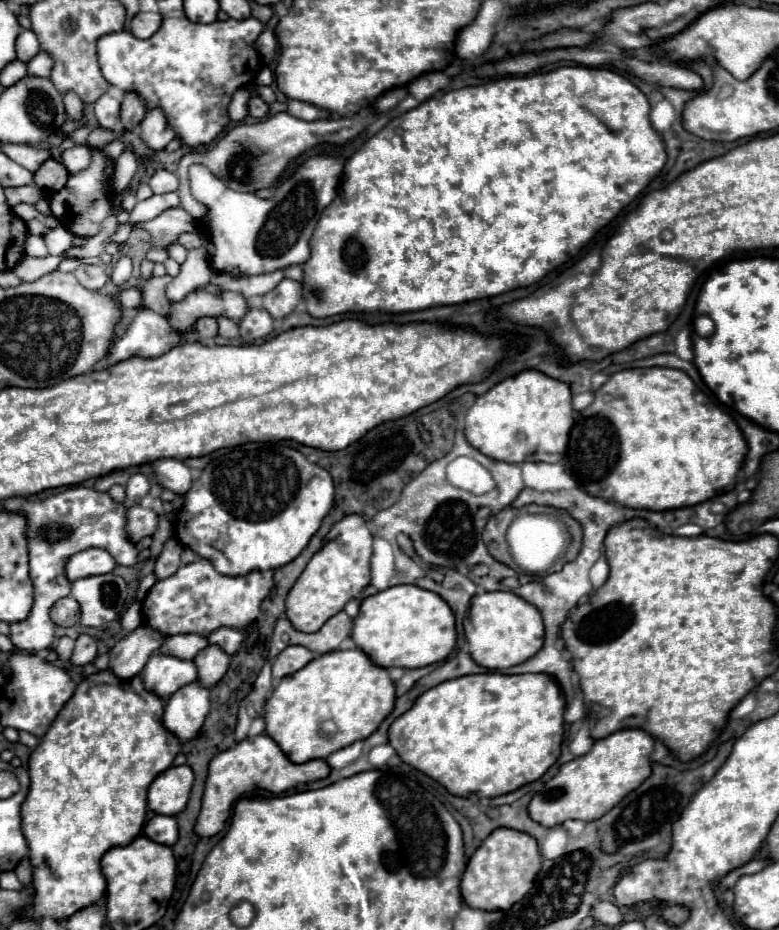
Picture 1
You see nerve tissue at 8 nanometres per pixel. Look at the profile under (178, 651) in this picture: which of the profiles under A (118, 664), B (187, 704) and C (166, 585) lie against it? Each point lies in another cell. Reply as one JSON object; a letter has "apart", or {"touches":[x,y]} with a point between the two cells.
{"A":{"touches":[160,646]},"B":"apart","C":{"touches":[188,632]}}

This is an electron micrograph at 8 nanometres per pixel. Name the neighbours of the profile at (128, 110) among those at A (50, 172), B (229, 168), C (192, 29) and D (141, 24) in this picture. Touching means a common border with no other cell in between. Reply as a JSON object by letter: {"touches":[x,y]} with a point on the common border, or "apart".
{"A":"apart","B":"apart","C":{"touches":[140,97]},"D":"apart"}

